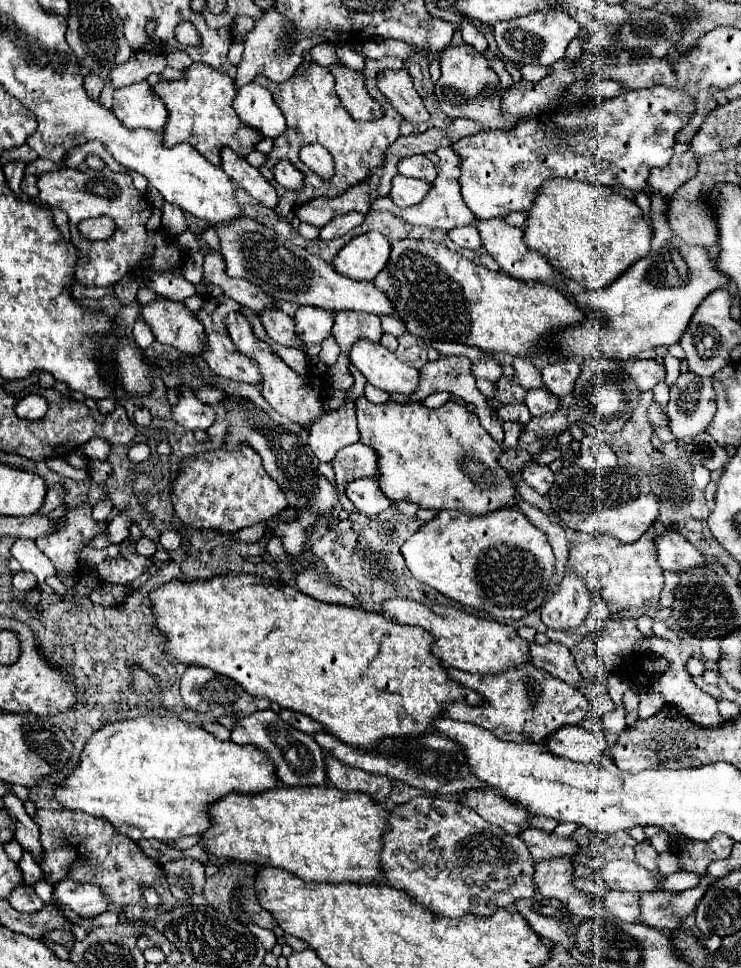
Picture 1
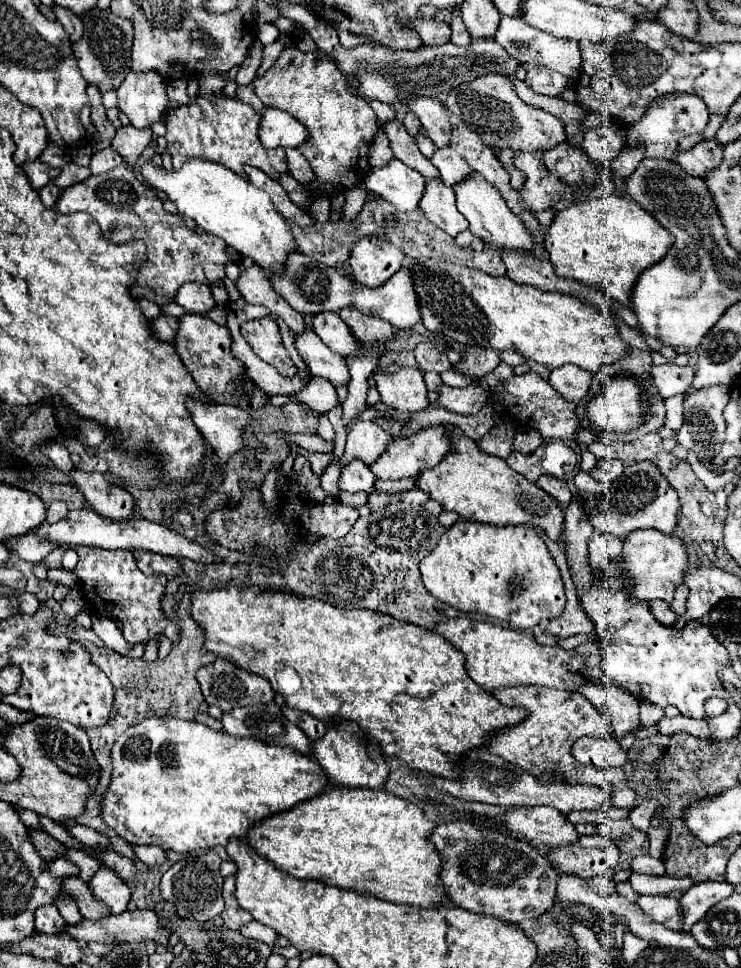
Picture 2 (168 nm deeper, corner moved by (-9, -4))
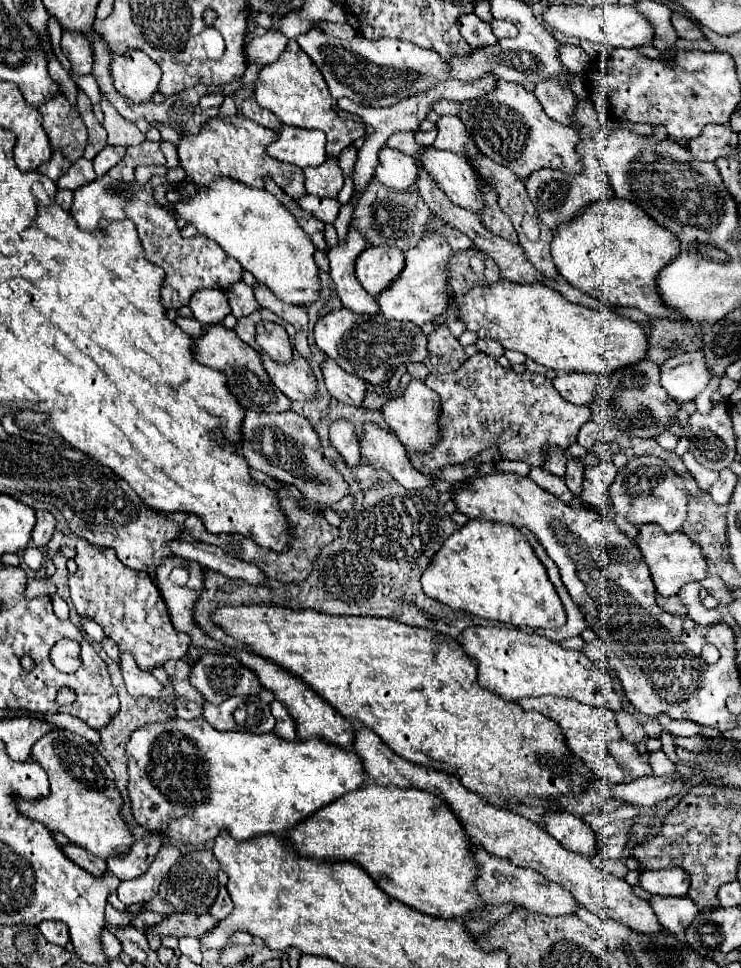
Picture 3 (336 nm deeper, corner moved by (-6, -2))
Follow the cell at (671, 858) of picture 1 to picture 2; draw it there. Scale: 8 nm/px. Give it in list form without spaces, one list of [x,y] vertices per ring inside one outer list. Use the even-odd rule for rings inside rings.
[[[638,856],[632,862],[632,870],[640,872],[640,874],[654,874],[654,876],[662,876],[666,874],[666,866],[662,860],[656,860],[652,856]]]

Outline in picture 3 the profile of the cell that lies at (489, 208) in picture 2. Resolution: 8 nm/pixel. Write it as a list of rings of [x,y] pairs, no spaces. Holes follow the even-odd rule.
[[[425,146],[419,154],[419,162],[447,198],[453,200],[453,204],[473,212],[483,208],[483,196],[477,186],[475,170],[463,156]]]

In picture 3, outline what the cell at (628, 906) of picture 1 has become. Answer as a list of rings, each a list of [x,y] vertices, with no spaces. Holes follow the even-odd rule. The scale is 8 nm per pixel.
[[[653,896],[651,908],[659,916],[659,922],[665,930],[675,934],[677,938],[683,938],[685,928],[691,924],[691,920],[699,914],[699,908],[695,908],[693,900],[687,896],[675,898],[675,896]]]

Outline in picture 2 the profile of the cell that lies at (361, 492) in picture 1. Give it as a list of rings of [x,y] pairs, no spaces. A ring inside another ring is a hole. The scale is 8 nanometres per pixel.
[[[352,460],[350,464],[346,464],[342,468],[342,476],[340,476],[340,490],[342,492],[372,494],[372,492],[376,492],[374,484],[376,484],[376,476],[370,472],[370,468],[364,462]]]

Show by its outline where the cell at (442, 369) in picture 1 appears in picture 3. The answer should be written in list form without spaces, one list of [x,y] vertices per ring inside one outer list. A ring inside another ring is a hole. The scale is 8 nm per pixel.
[[[479,338],[479,340],[477,340],[477,348],[479,348],[481,352],[493,356],[493,358],[499,358],[499,356],[503,354],[503,350],[505,350],[497,340],[487,340],[487,338]]]

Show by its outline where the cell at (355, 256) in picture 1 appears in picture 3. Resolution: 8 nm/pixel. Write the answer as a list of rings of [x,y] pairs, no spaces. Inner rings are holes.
[[[369,246],[355,262],[355,272],[363,288],[377,298],[401,274],[405,256],[395,246]]]

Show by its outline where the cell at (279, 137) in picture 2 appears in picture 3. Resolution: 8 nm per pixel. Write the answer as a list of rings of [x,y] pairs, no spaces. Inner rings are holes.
[[[283,126],[279,138],[267,148],[269,156],[285,164],[295,164],[299,168],[321,166],[325,162],[325,134],[321,130],[303,130],[293,126]]]

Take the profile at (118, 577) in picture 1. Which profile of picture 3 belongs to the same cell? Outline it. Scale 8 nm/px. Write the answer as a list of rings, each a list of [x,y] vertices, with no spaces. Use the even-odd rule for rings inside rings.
[[[55,532],[49,546],[69,546],[77,552],[77,571],[69,575],[71,600],[75,604],[77,614],[103,626],[105,634],[119,646],[121,652],[133,654],[141,670],[161,668],[167,660],[185,658],[191,640],[187,634],[177,632],[173,628],[159,588],[147,572],[133,570],[121,564],[113,550],[101,552],[99,548],[91,546],[87,540],[75,534],[67,536]]]

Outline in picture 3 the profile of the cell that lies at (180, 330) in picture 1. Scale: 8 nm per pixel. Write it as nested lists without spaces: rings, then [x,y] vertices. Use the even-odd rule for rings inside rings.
[[[223,324],[205,326],[203,336],[195,338],[195,358],[201,364],[207,364],[211,368],[225,372],[227,386],[231,388],[231,392],[235,394],[235,398],[239,400],[239,404],[245,410],[253,410],[253,412],[287,412],[287,410],[291,410],[291,400],[287,396],[283,396],[283,392],[279,392],[271,384],[267,370],[263,368],[259,352],[255,348],[247,346],[235,334],[235,330],[229,330]]]

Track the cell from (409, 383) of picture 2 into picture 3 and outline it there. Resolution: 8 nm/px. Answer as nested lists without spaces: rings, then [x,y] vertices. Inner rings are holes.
[[[411,380],[403,396],[393,398],[383,406],[383,418],[389,424],[389,428],[397,434],[397,438],[405,446],[407,454],[425,454],[441,440],[439,410],[441,410],[439,394],[433,392],[431,388],[427,388],[423,382]]]

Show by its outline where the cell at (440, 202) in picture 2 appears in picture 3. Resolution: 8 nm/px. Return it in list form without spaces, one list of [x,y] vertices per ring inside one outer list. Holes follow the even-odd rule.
[[[431,218],[427,222],[429,234],[421,238],[421,242],[411,248],[407,256],[407,266],[403,268],[401,276],[391,284],[387,292],[381,292],[377,298],[381,314],[387,320],[407,320],[417,326],[425,322],[433,322],[437,316],[441,316],[447,310],[447,286],[449,286],[449,258],[453,256],[453,250],[447,246],[447,242],[437,236],[439,218]]]

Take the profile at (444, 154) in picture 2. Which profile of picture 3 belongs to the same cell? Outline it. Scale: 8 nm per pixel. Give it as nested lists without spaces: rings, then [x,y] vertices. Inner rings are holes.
[[[397,132],[397,134],[391,134],[391,138],[387,140],[387,146],[389,148],[395,148],[395,150],[401,150],[401,152],[411,154],[411,156],[417,158],[417,154],[421,150],[421,144],[417,144],[413,136],[415,136],[413,132]]]

